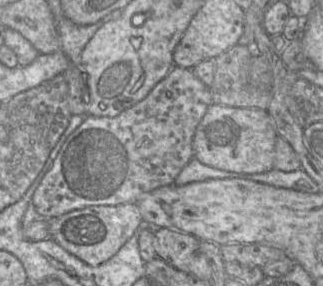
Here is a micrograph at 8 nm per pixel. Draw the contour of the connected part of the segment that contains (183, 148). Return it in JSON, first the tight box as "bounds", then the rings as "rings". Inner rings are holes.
{"bounds":[32,66,213,219],"rings":[[[173,66],[167,76],[158,82],[143,100],[123,111],[118,116],[96,117],[92,115],[85,115],[83,123],[79,125],[79,127],[66,139],[54,160],[52,167],[46,173],[40,185],[34,192],[32,203],[35,209],[42,216],[42,219],[51,219],[62,216],[73,210],[80,210],[89,206],[115,206],[120,204],[136,203],[141,197],[144,197],[146,194],[155,189],[172,185],[184,166],[192,158],[194,158],[193,138],[199,123],[203,119],[211,104],[213,104],[213,99],[210,88],[194,75],[192,69]]]}

